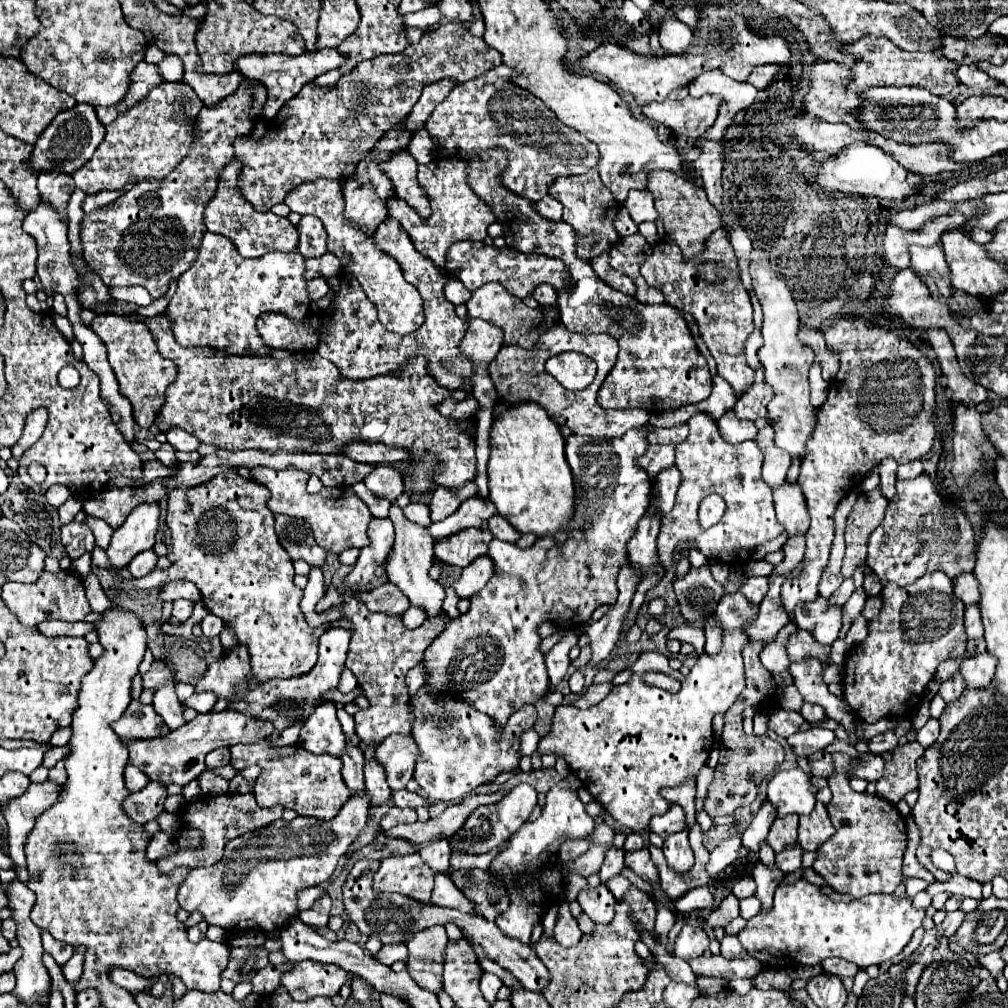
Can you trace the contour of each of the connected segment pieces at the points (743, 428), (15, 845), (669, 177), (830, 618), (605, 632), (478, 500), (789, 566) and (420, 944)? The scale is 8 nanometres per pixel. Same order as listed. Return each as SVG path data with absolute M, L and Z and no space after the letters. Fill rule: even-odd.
M728 411L724 413L724 417L718 419L718 427L720 427L720 433L722 437L732 443L732 445L738 445L740 441L746 441L746 439L754 439L756 437L756 427L752 421L744 421L744 419L738 419L734 411Z
M50 779L44 783L30 783L28 791L22 797L16 797L2 807L2 813L8 823L8 833L10 833L8 835L10 857L16 865L16 873L22 883L28 883L26 853L24 853L28 833L32 831L36 817L40 817L40 813L48 811L56 801L60 801L62 791L64 789Z
M654 171L648 175L648 191L654 195L656 201L656 211L660 213L656 219L658 225L658 235L662 239L674 241L684 257L696 257L704 249L704 241L718 229L722 227L722 215L720 211L706 199L704 189L696 187L692 181L686 177L678 177L668 171Z
M822 595L808 605L796 605L794 621L799 629L812 633L822 645L832 645L838 637L842 621L840 621L840 607L834 607Z
M626 559L624 565L620 567L620 577L618 577L618 599L614 605L610 605L608 613L592 623L586 631L586 635L590 637L590 647L594 651L590 665L596 667L600 661L608 659L608 653L612 651L612 647L616 645L616 639L620 635L624 617L630 609L632 597L636 593L636 585L632 585L632 563Z
M474 495L474 497L466 499L454 515L446 517L440 523L432 523L428 527L428 531L430 531L432 539L442 539L456 531L468 529L468 527L480 527L480 521L488 521L494 515L496 515L496 507L488 499Z
M794 535L794 537L790 537L786 543L784 543L784 547L782 547L782 551L784 551L784 561L772 571L772 575L776 575L776 573L780 573L780 571L792 571L800 561L802 561L802 557L804 557L804 535Z
M434 925L430 929L414 933L406 941L406 971L420 987L432 993L438 993L442 989L442 965L446 945L448 937L444 925Z

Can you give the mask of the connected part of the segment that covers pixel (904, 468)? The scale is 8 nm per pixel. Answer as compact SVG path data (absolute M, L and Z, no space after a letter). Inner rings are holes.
M912 461L898 467L898 479L914 479L922 473L922 461Z

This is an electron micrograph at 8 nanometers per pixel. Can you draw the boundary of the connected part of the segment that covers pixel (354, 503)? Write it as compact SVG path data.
M256 467L252 469L252 479L256 483L262 483L264 487L270 489L272 497L268 501L268 507L272 513L284 513L290 517L300 517L304 521L310 523L312 535L316 539L316 543L320 547L324 547L330 553L342 553L350 547L362 549L366 547L368 535L368 523L370 523L370 511L368 507L362 503L362 499L358 499L358 495L354 493L352 487L324 487L320 493L316 495L308 495L306 493L306 484L310 475L298 469L284 469L284 471L274 471L268 467Z

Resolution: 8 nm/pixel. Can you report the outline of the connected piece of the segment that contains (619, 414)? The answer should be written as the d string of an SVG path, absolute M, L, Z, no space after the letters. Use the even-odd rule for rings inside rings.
M558 323L556 327L548 329L548 333L544 333L540 337L540 341L532 347L532 349L522 349L522 347L512 347L512 345L504 345L498 353L498 357L490 363L490 377L494 381L494 387L498 391L498 399L500 403L512 405L512 403L520 403L520 401L534 401L538 405L542 405L548 415L558 423L558 425L566 425L568 429L572 429L576 435L590 435L590 437L622 437L628 429L634 427L642 427L648 423L650 413L646 409L602 409L596 401L598 389L602 385L602 381L606 379L608 371L614 367L614 359L618 355L618 343L612 335L578 335L572 333L564 327L564 323ZM564 351L574 351L589 356L596 365L596 377L592 381L592 385L588 385L584 391L568 391L564 389L548 371L546 371L546 361L552 355L564 353Z

